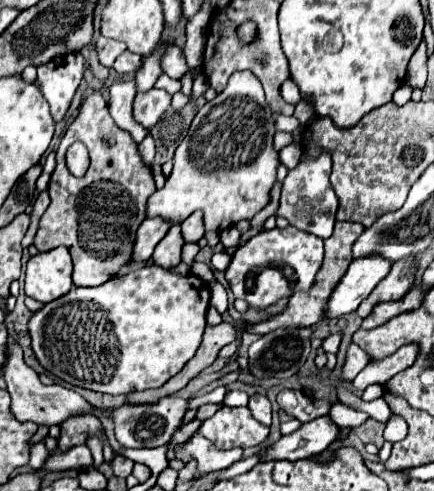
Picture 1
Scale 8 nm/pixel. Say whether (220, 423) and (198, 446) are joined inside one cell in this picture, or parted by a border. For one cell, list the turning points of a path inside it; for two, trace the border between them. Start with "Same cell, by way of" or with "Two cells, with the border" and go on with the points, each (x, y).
Two cells, with the border (197, 432), (201, 434), (201, 436), (204, 436), (206, 439), (209, 439), (218, 449), (228, 450), (233, 448), (242, 448), (243, 450)

